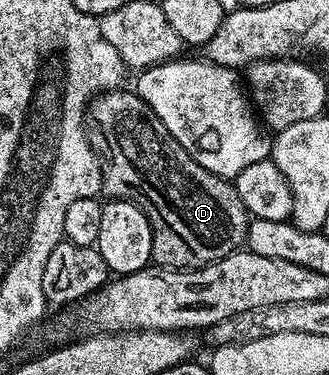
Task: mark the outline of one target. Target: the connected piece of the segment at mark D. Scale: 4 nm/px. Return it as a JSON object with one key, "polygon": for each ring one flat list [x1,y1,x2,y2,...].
{"polygon":[[119,88,108,90,98,97,90,99,86,111,86,129,102,163,102,188,105,197,110,200,136,204,142,209,148,224,152,228,152,262,155,267,168,270,198,270,201,266,210,266,214,262,219,262,221,258,227,258,229,254,234,253,245,243,248,215,240,196,236,192,233,181,216,176,212,172,208,172,208,168,196,164,196,160,192,160,190,153,175,140,172,132,168,132,168,128,164,128,164,124,160,124,156,112,152,112,152,108,148,108,146,101,137,92,130,91,129,94,126,88]]}

